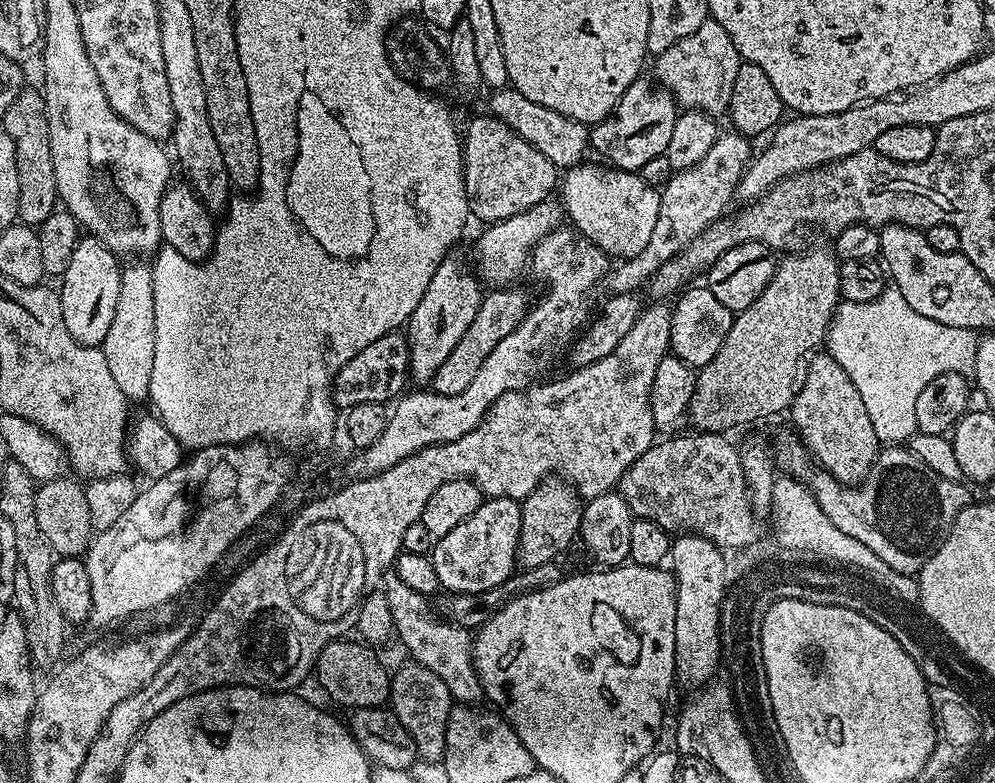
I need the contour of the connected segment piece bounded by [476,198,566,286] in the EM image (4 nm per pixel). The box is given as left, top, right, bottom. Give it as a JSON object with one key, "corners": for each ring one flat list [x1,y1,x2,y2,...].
{"corners":[[549,198,530,206,530,210,522,210,514,218,497,220,489,223,488,228,476,240,476,256,480,259,478,276,488,286,508,286,520,271,524,264,529,263,530,253,536,247,542,236,549,236,551,232,557,231,565,223,566,213,559,199]]}

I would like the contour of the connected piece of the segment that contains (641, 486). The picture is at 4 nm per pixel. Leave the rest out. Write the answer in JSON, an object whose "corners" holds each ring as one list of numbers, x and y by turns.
{"corners":[[718,432,680,435,664,438,661,444,653,442,621,478,618,491,633,517,658,522,669,534,705,536,714,542,720,540,720,545,752,539,752,519,744,505,740,479,740,448]]}

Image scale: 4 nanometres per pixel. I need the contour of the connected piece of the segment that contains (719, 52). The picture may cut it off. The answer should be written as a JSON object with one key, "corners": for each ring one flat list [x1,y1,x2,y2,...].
{"corners":[[704,20,694,34,686,34,682,42,674,42,670,50,659,53,655,60,659,87,665,88,681,109,699,110,713,118,719,117,719,112,727,113,730,90,734,90,734,77,742,61,730,34,722,30,718,21]]}

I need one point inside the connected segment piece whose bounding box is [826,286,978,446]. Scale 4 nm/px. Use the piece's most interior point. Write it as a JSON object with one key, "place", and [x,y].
{"place":[891,352]}

